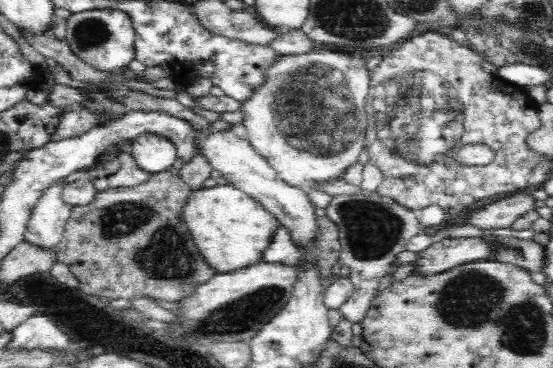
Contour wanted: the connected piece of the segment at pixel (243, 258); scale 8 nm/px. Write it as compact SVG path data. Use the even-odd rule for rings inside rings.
M230 183L193 192L184 210L198 250L222 274L259 264L276 231L282 227L280 220L263 204Z

